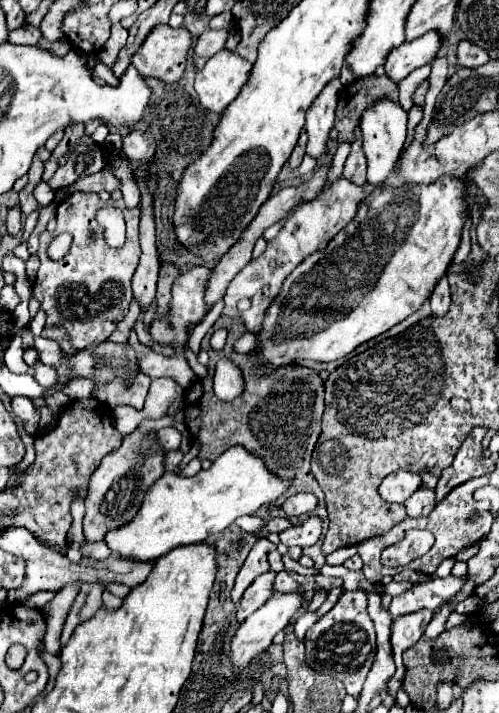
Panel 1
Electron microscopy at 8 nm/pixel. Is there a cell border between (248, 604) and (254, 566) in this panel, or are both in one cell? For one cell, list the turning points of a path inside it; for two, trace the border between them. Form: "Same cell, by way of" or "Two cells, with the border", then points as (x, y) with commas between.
Two cells, with the border (237, 603), (242, 599), (244, 592), (252, 585), (252, 582), (255, 582), (255, 579), (260, 577), (260, 574), (271, 570)

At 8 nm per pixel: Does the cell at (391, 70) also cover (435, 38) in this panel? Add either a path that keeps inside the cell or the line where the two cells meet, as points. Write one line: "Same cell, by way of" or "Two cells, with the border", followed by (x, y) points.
Same cell, by way of (412, 57)

